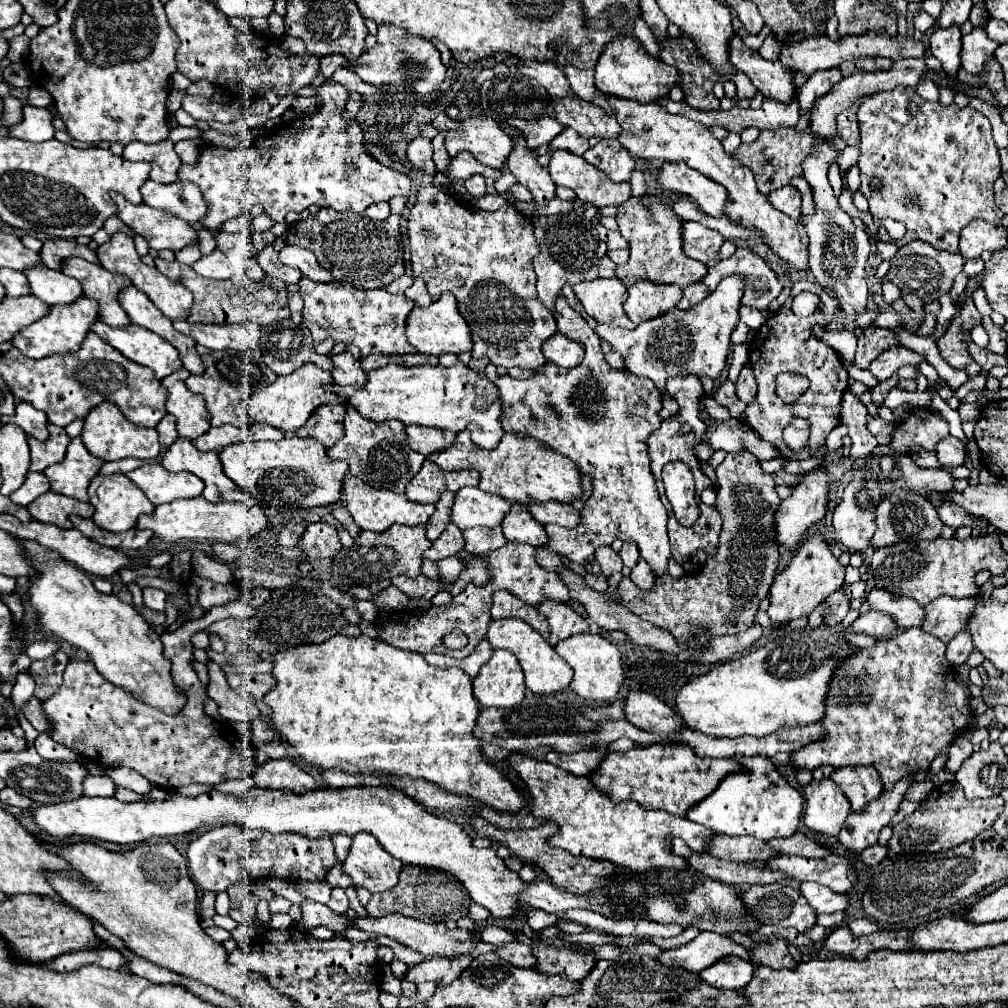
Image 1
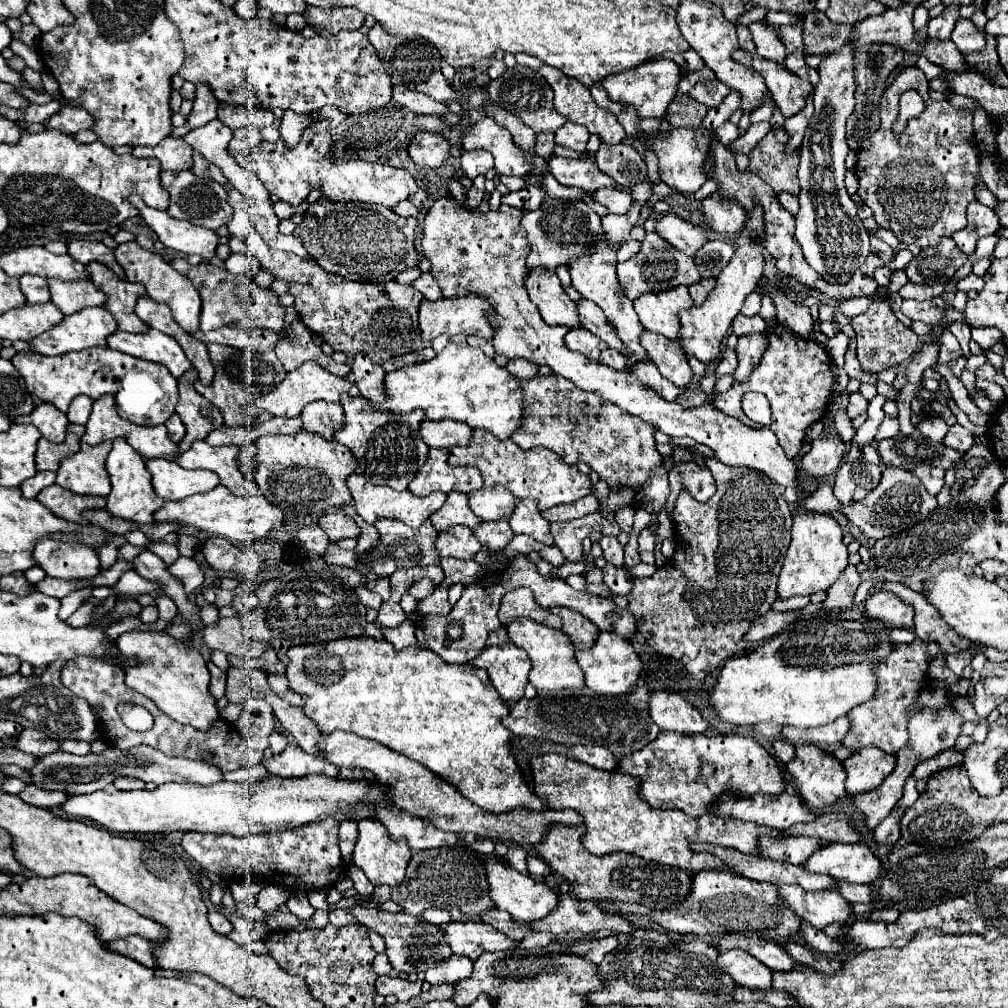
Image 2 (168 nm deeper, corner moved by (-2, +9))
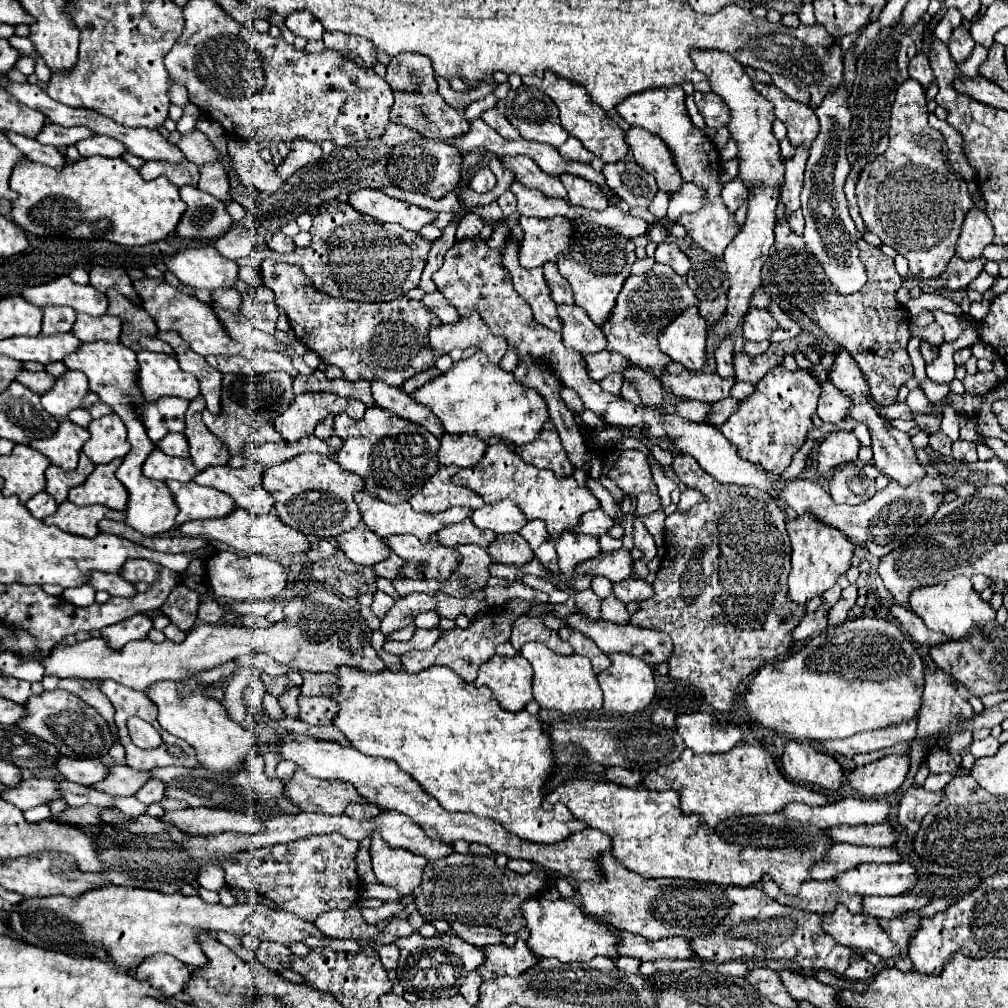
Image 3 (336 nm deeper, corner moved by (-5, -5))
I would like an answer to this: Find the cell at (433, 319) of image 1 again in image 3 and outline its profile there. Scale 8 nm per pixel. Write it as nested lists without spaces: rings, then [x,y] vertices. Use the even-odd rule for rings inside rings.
[[[473,311],[469,317],[461,317],[453,325],[441,325],[435,327],[429,333],[431,347],[439,353],[449,353],[451,349],[467,349],[467,347],[477,347],[489,355],[493,363],[499,363],[507,351],[505,339],[493,335],[489,331],[489,325]]]

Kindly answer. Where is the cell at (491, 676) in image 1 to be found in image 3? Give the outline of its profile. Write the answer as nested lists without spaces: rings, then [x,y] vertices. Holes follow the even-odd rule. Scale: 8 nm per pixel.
[[[521,655],[515,657],[491,657],[479,669],[479,677],[475,679],[475,687],[489,687],[505,711],[521,711],[527,701],[533,697],[531,693],[533,669],[527,659]]]

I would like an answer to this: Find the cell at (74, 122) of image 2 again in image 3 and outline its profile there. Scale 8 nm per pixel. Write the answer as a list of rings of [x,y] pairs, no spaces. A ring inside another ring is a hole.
[[[95,135],[91,139],[79,141],[77,143],[77,151],[81,153],[81,157],[93,157],[93,155],[103,155],[103,157],[121,157],[125,153],[125,145],[107,137],[107,135]]]

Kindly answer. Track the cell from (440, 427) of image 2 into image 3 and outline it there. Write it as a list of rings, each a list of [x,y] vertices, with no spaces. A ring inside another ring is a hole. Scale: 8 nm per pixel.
[[[445,433],[441,437],[441,447],[439,447],[437,457],[443,465],[473,467],[473,465],[481,463],[485,449],[487,449],[487,445],[473,435]]]

